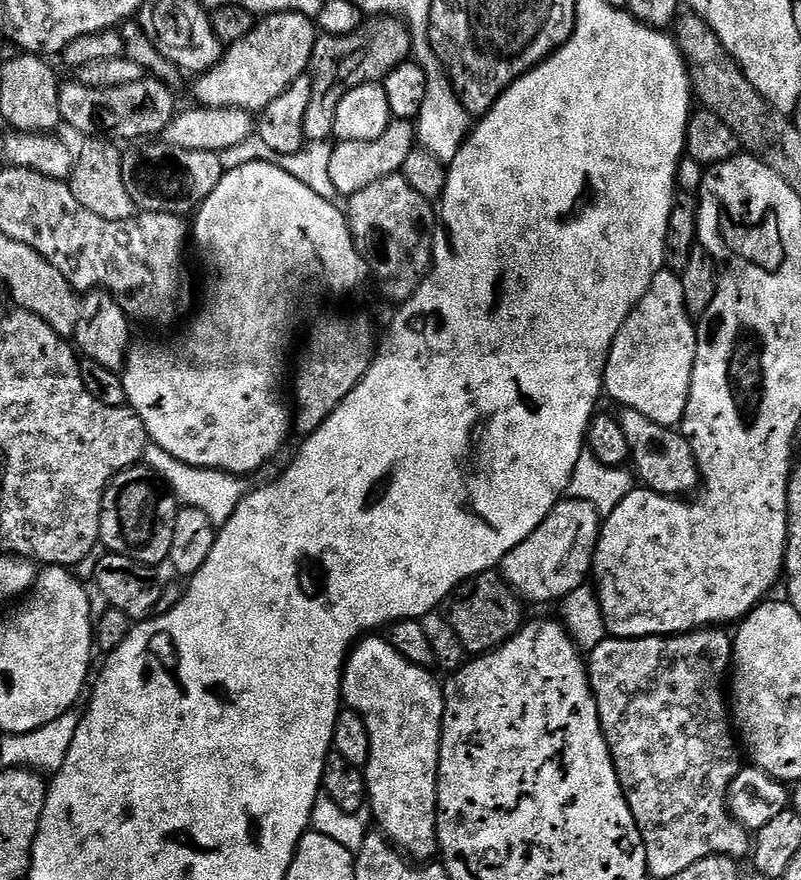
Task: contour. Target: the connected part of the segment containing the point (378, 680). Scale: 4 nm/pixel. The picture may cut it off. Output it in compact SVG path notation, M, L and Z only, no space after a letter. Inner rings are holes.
M372 634L361 639L348 653L340 695L343 703L364 719L370 734L370 758L363 770L375 827L413 861L428 862L438 852L436 783L440 765L440 723L444 721L444 690L441 681L436 681L427 667L408 661L387 639L379 640L378 637Z

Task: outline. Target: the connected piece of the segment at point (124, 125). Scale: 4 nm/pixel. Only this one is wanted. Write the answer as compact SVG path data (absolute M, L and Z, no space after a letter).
M155 78L130 82L130 86L114 86L110 90L94 90L75 82L61 83L58 94L60 119L84 138L111 138L113 141L144 142L159 137L176 116L176 96L169 85Z

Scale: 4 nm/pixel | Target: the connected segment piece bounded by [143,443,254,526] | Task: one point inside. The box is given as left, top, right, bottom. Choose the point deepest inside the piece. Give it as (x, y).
(217, 494)

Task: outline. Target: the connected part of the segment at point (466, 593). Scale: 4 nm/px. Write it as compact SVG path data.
M499 571L483 572L473 580L466 580L449 597L446 608L448 621L462 640L465 653L483 654L500 648L506 641L519 632L526 623L525 605L521 597L512 591L508 581Z

